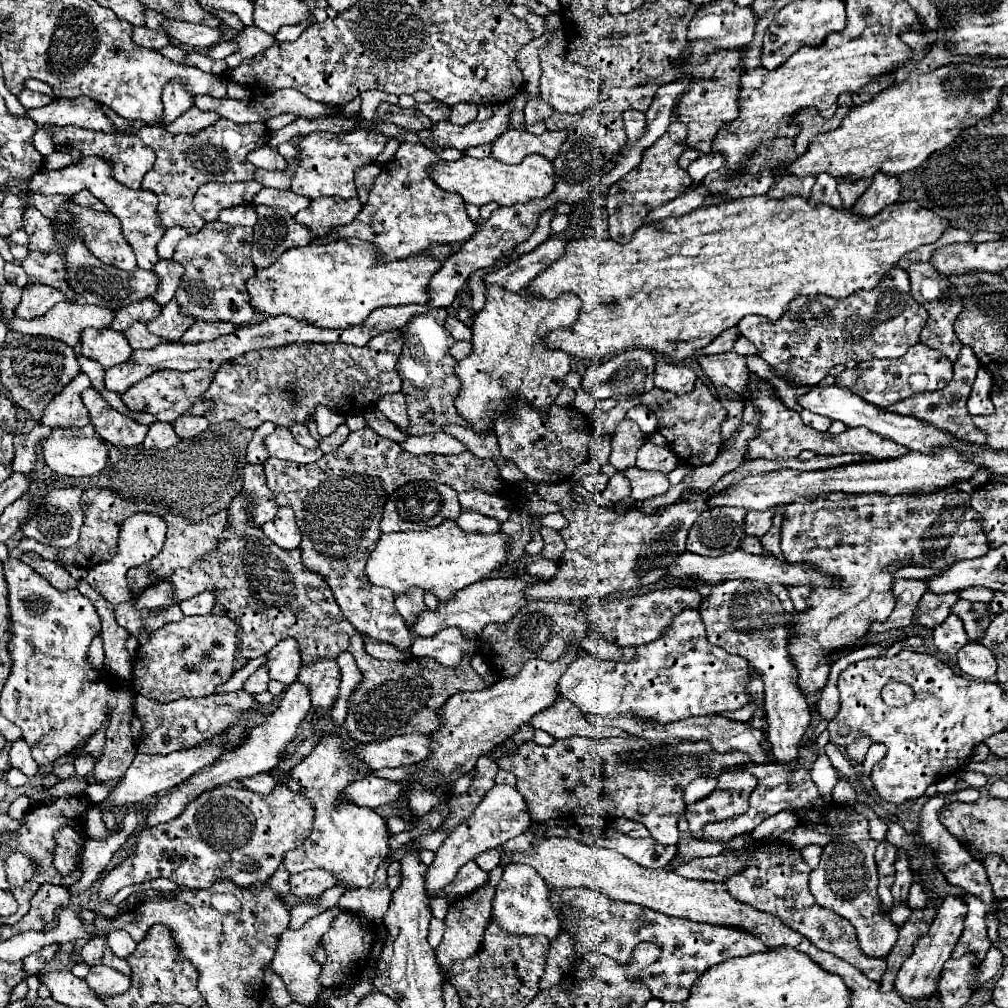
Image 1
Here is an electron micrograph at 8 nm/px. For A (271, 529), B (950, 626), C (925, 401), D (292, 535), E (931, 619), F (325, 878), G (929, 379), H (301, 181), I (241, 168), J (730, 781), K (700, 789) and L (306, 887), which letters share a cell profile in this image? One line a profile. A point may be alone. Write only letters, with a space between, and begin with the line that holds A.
A D
B
C
E
F L
G
H
I
J
K

